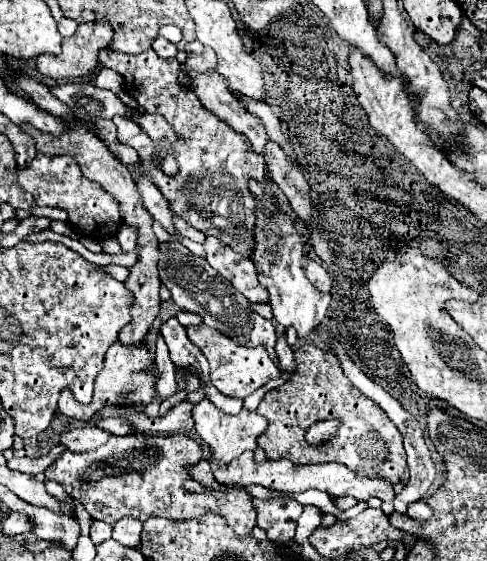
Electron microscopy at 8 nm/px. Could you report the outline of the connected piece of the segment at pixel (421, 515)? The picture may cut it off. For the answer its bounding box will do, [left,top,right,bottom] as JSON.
[407,501,432,521]

